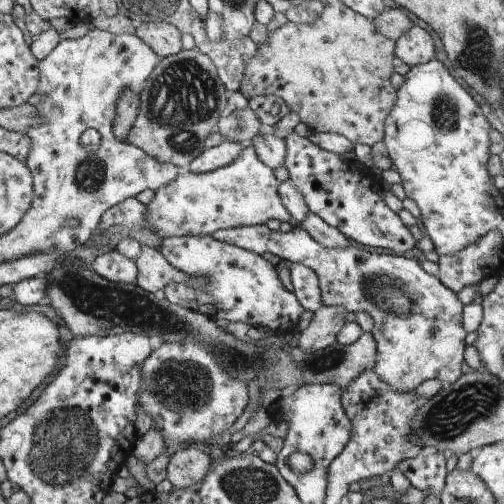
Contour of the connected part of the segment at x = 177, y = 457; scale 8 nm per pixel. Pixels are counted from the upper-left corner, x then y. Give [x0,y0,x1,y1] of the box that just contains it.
[167,444,210,488]

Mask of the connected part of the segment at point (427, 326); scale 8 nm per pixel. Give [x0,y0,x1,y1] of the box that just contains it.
[212,224,466,392]

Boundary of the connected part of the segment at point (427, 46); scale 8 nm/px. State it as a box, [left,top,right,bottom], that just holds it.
[395,25,435,66]

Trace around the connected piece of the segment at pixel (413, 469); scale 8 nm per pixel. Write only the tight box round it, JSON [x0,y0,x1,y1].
[398,452,448,494]

